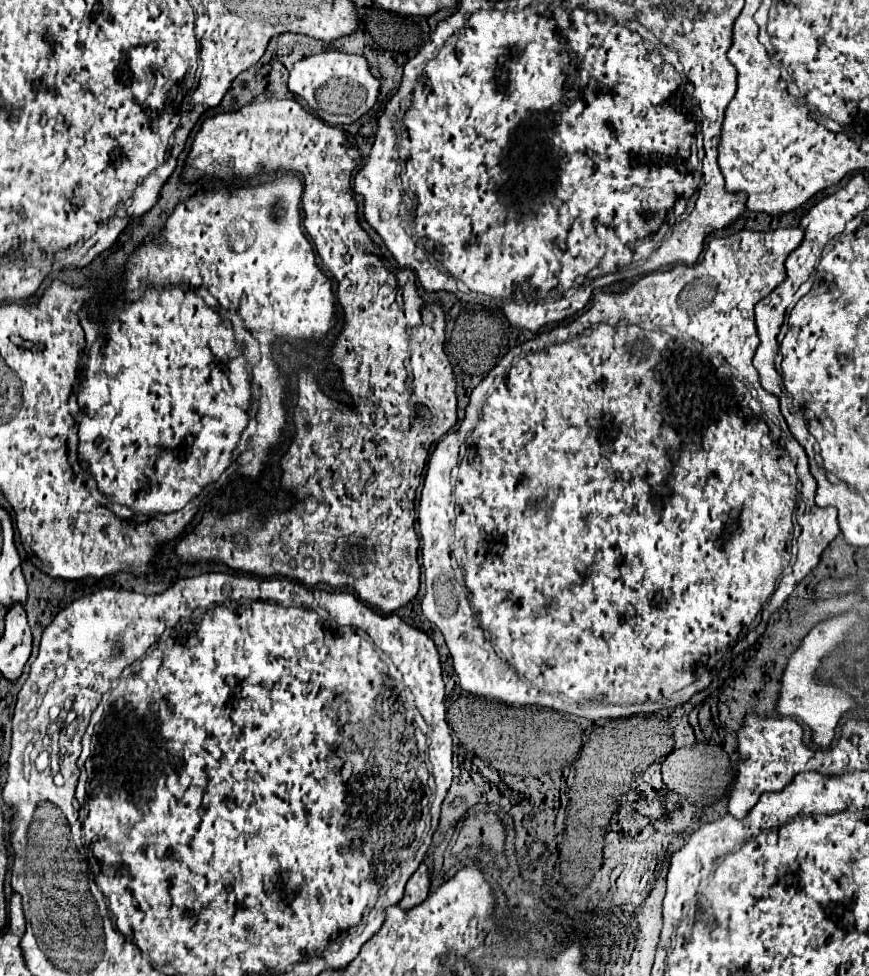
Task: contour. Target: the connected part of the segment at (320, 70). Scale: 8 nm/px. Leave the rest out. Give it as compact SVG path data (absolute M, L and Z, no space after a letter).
M327 50L299 60L289 72L287 86L293 94L301 96L309 104L317 118L331 126L351 124L359 120L377 102L379 96L379 80L371 76L367 60L363 56L337 50Z

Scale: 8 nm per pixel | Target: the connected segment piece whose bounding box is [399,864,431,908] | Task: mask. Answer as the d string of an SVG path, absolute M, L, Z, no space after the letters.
M421 864L421 866L417 868L417 872L409 878L409 882L407 882L407 886L405 886L405 896L403 896L403 900L399 902L399 906L401 906L401 908L413 908L413 906L417 906L419 902L423 902L423 900L429 896L429 884L431 884L431 880L429 880L427 866Z

